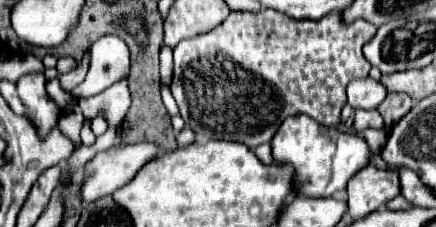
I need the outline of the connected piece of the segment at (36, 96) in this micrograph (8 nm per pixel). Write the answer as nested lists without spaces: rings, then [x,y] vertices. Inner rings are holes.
[[[24,74],[16,86],[18,86],[18,96],[22,104],[30,110],[32,122],[38,126],[40,134],[46,134],[50,128],[58,124],[58,106],[50,100],[44,88],[44,74]]]

